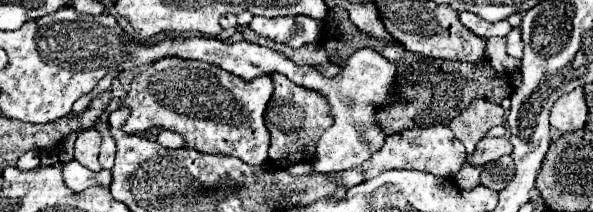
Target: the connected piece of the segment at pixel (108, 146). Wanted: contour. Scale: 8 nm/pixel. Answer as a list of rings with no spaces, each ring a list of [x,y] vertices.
[[[96,122],[96,130],[100,132],[100,138],[102,138],[102,150],[100,150],[100,164],[104,168],[112,168],[114,166],[114,154],[116,154],[116,142],[112,140],[112,134],[110,134],[110,128],[108,128],[108,122]]]

